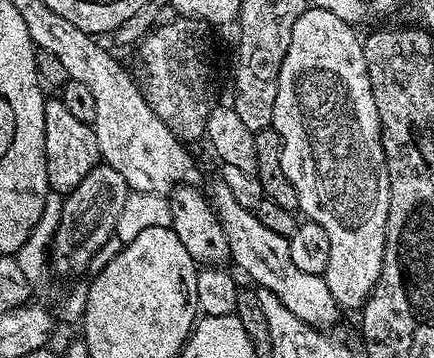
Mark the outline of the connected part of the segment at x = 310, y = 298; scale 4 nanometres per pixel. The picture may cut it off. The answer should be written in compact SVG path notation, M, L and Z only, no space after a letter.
M214 181L211 201L213 211L223 226L223 232L227 234L229 245L229 257L232 265L237 265L247 277L250 283L258 287L270 290L288 310L299 320L308 322L310 326L329 328L329 325L337 318L339 307L335 296L331 296L331 288L327 288L324 277L319 274L308 274L291 264L291 248L289 239L277 232L273 232L266 225L261 224L256 213L239 204L235 196L231 196L231 188L223 181Z

